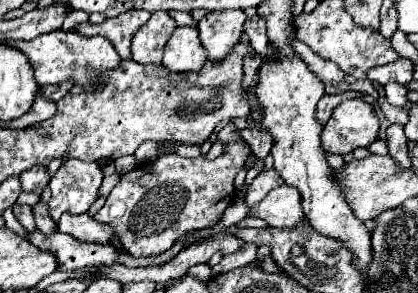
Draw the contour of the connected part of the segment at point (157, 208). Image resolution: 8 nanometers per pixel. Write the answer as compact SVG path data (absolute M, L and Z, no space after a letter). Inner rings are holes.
M230 122L218 132L218 140L230 141L230 153L222 153L216 159L184 159L176 153L168 153L156 161L140 163L134 171L122 175L120 183L110 191L104 207L94 219L108 223L132 257L160 255L172 249L186 233L214 227L220 223L224 209L236 197L234 177L250 155L250 147L236 133L237 129Z

